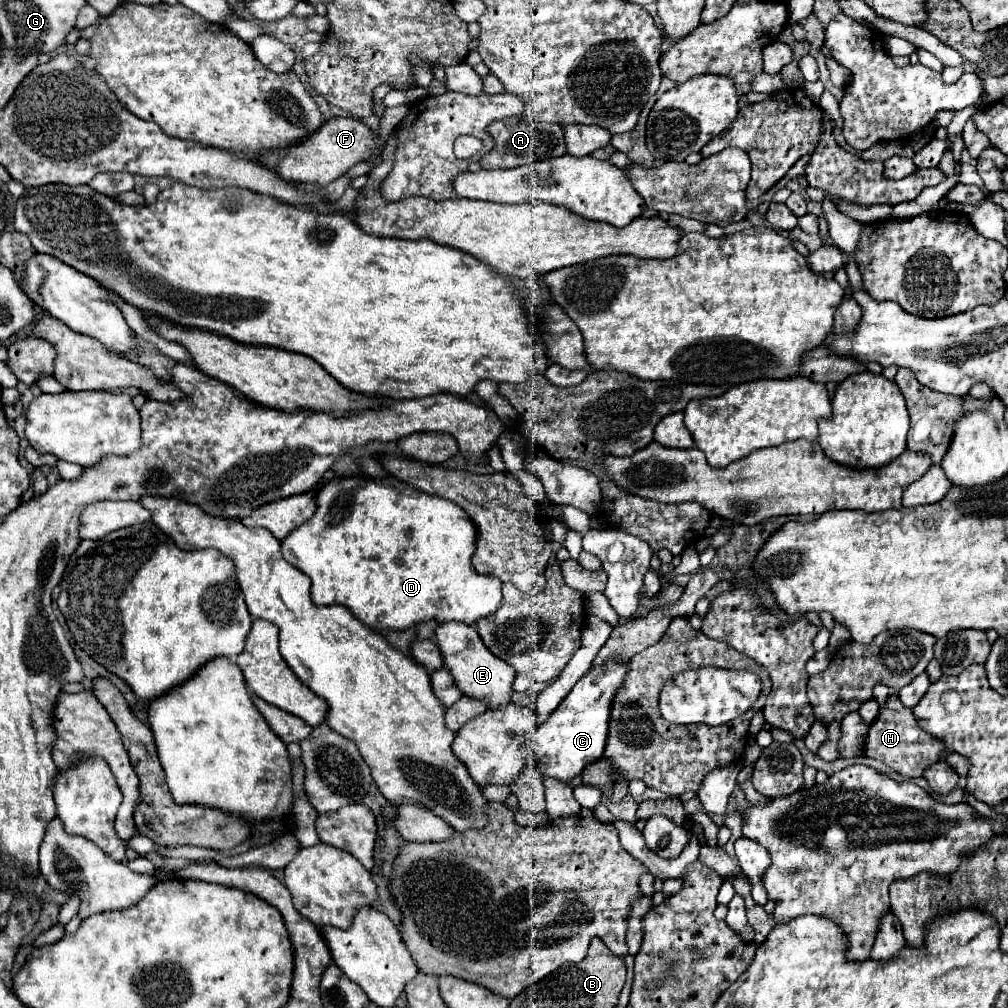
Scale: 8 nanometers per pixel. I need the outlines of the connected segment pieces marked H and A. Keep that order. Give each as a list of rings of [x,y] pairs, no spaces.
[[[891,692],[887,702],[879,708],[879,716],[869,728],[867,740],[865,740],[865,756],[885,762],[889,768],[893,768],[897,774],[905,778],[919,778],[923,776],[923,768],[935,764],[943,754],[943,744],[935,740],[933,736],[927,736],[917,726],[917,720],[909,708],[905,708],[899,700],[897,692]]]
[[[513,116],[513,118],[491,122],[487,132],[491,134],[495,148],[479,160],[481,168],[485,168],[485,170],[525,166],[525,164],[533,164],[533,162],[539,162],[539,160],[563,156],[567,152],[565,130],[563,130],[561,124],[545,124],[545,122],[523,120],[523,116]]]

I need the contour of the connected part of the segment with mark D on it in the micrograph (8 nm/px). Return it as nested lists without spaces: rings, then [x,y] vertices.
[[[363,474],[343,476],[323,484],[315,494],[317,512],[283,542],[283,558],[311,578],[311,600],[317,606],[341,604],[375,630],[403,630],[423,620],[455,620],[473,624],[495,612],[501,604],[501,580],[479,574],[471,566],[475,552],[475,526],[467,512],[451,500],[419,492],[393,478],[367,478]]]

